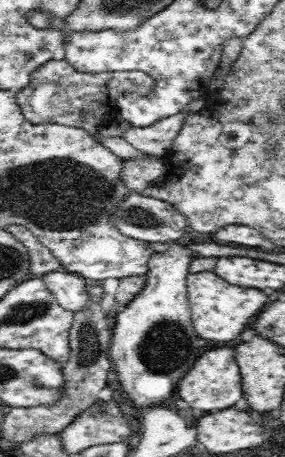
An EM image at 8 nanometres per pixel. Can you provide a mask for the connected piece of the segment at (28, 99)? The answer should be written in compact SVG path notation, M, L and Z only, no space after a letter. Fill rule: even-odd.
M52 60L33 72L30 83L17 92L17 103L21 106L23 115L36 124L52 122L56 124L68 124L62 120L68 118L73 109L86 109L94 117L103 120L104 123L113 121L119 114L116 97L124 93L138 93L142 96L148 94L154 86L154 79L146 72L140 70L118 72L77 72L66 62L60 62L64 66L58 74L52 70Z

